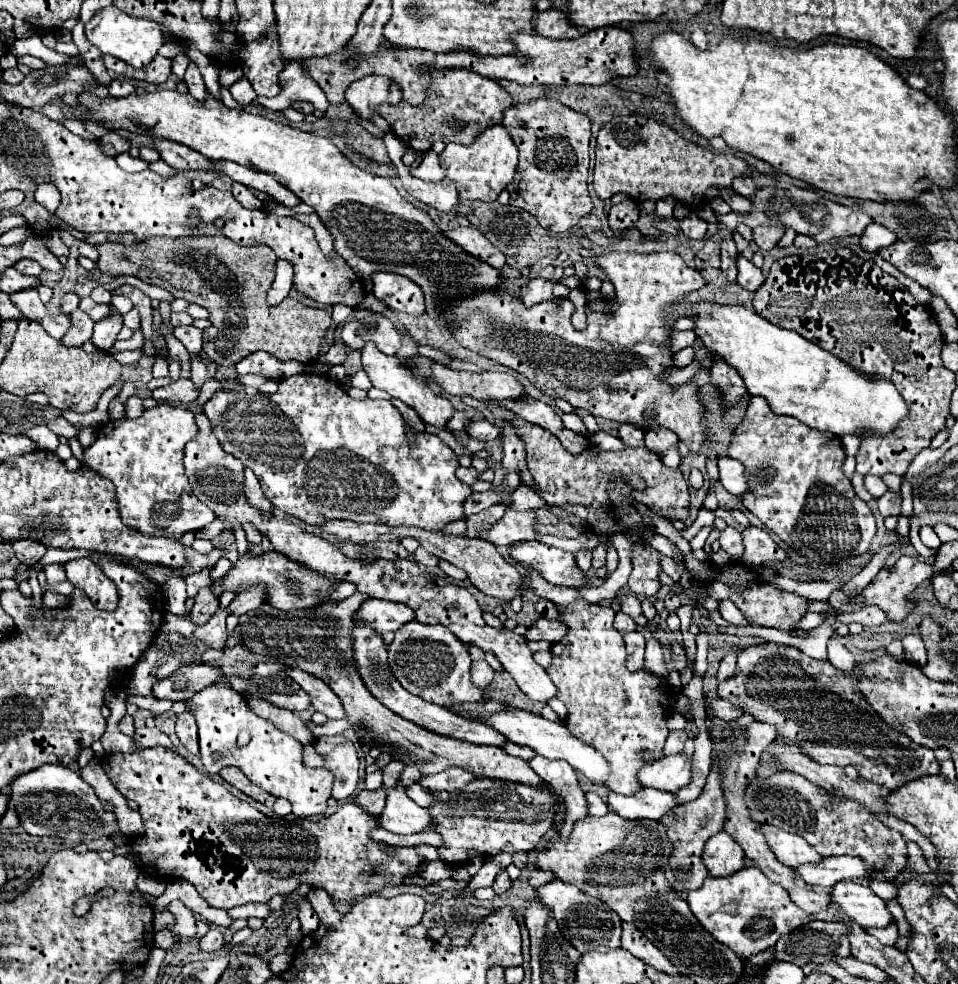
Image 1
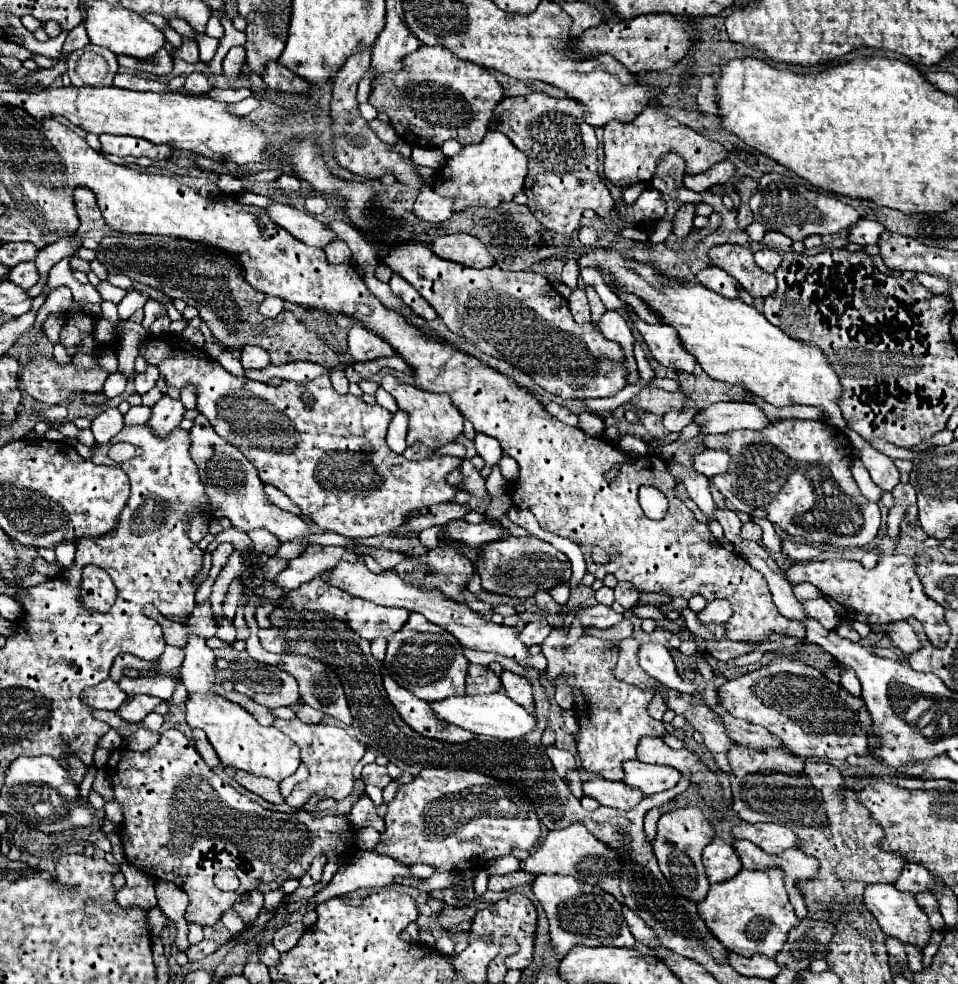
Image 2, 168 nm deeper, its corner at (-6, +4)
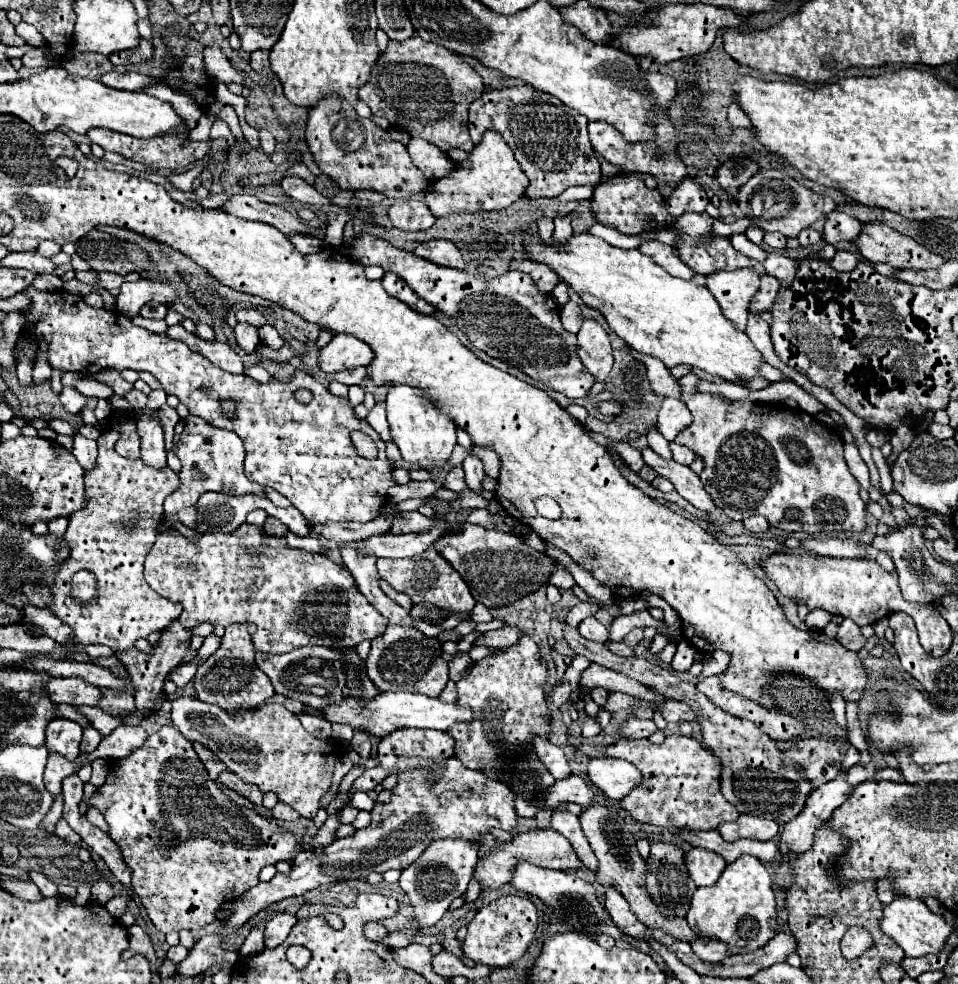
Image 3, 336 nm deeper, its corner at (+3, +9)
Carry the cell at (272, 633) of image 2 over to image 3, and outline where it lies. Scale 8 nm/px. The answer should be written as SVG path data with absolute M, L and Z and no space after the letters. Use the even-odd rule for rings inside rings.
M244 524L232 534L202 534L196 540L164 530L146 556L144 576L152 590L184 606L180 614L184 628L194 628L200 622L210 622L224 628L236 622L256 624L256 632L252 634L256 652L284 654L302 646L354 648L362 640L382 636L386 630L384 616L380 616L378 610L368 604L344 568L322 554L290 548L286 538L270 536L254 524Z

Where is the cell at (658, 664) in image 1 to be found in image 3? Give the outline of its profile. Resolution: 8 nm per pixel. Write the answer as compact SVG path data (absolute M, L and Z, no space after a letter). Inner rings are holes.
M608 640L608 642L604 642L604 646L612 654L616 654L616 656L634 656L634 650L630 646L626 646L624 642L612 642L612 640Z

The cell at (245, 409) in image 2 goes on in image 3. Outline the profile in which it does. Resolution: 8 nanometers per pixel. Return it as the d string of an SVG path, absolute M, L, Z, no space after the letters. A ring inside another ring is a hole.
M28 286L24 294L32 300L28 310L22 310L24 314L24 328L20 332L20 338L14 346L14 356L20 354L20 342L28 338L28 342L36 348L38 356L38 344L44 340L48 344L48 364L62 372L78 372L84 376L94 376L100 370L116 368L116 370L136 370L136 372L150 372L164 388L166 394L174 394L194 416L204 418L208 424L224 430L236 432L246 448L246 460L244 460L244 472L250 480L258 482L262 488L270 486L276 492L284 494L312 524L326 524L326 522L370 522L378 516L380 506L386 502L386 490L394 486L392 480L392 466L386 458L386 444L380 440L378 432L366 422L358 420L354 416L352 406L348 400L338 398L328 392L324 384L320 384L314 376L306 374L304 370L294 370L292 376L284 378L272 378L266 384L260 384L252 380L246 374L230 374L218 366L214 366L208 358L202 354L192 352L184 342L172 340L166 334L150 334L144 328L138 328L132 324L132 320L124 314L110 312L110 310L96 310L90 308L82 296L70 294L66 290L52 290L52 292L40 292L34 286ZM306 388L312 392L310 404L300 404L294 394L296 390ZM222 398L232 398L238 404L238 416L236 420L224 418L220 412ZM360 430L368 434L374 444L378 446L378 456L374 460L366 460L356 454L356 448L350 440L350 432Z

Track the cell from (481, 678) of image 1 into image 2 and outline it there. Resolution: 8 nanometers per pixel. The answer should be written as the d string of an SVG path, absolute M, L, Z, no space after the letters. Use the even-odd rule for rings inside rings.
M469 665L467 695L495 693L495 691L499 691L499 687L501 687L501 681L489 667L485 667L485 665Z

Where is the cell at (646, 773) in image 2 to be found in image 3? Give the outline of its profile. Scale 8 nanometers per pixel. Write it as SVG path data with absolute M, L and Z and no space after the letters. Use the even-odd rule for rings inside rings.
M592 758L588 762L588 778L610 800L624 798L632 786L640 784L636 766L616 758Z

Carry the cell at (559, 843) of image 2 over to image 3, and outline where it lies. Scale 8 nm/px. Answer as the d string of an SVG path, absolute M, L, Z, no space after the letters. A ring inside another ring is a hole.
M530 830L530 832L514 834L510 842L496 844L488 856L480 858L474 868L474 880L478 880L482 884L482 890L498 890L510 882L512 866L516 866L516 862L524 862L524 860L530 864L536 864L540 868L554 868L554 870L580 870L580 868L584 868L580 858L576 856L574 848L560 832L556 832L556 830Z

